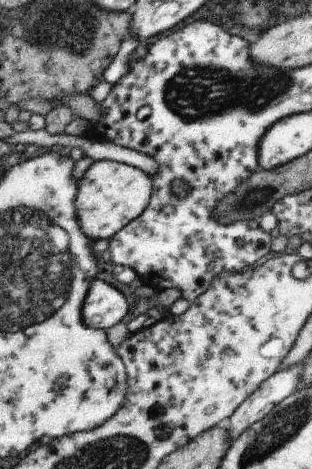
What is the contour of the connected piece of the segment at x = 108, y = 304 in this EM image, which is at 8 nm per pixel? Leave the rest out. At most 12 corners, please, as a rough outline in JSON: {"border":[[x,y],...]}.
{"border":[[94,280],[84,322],[96,329],[122,323],[130,312],[126,296]]}

